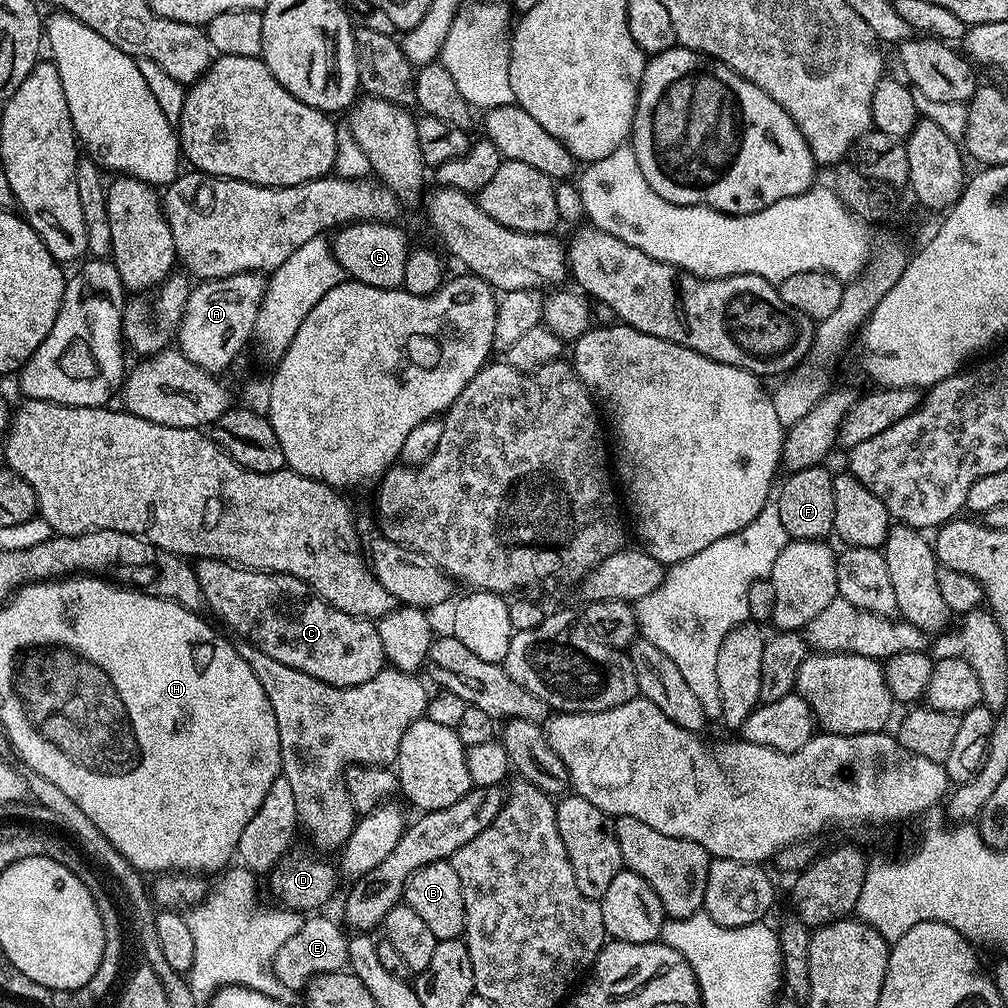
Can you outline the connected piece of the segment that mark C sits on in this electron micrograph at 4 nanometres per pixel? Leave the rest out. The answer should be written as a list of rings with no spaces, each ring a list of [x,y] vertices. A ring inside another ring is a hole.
[[[226,560],[195,561],[196,577],[202,586],[204,603],[228,628],[233,628],[241,637],[241,641],[250,643],[262,654],[270,654],[274,662],[282,662],[282,666],[290,666],[294,670],[302,670],[302,674],[310,674],[310,678],[318,678],[318,682],[326,682],[330,686],[349,688],[362,682],[370,682],[374,674],[378,674],[385,666],[382,638],[378,638],[378,630],[371,619],[362,616],[351,616],[312,591],[312,587],[298,578],[285,572],[261,572],[255,568],[242,568],[228,563]]]

